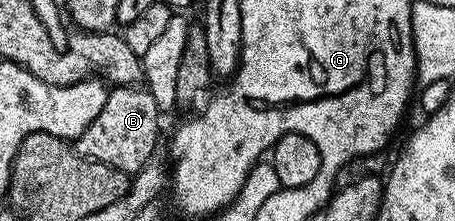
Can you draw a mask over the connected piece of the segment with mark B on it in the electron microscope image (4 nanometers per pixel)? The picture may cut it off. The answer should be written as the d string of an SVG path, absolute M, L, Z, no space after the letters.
M115 86L108 91L101 114L89 122L85 134L73 142L77 155L85 156L117 170L134 174L150 162L154 143L161 135L161 113L153 94L143 86Z

